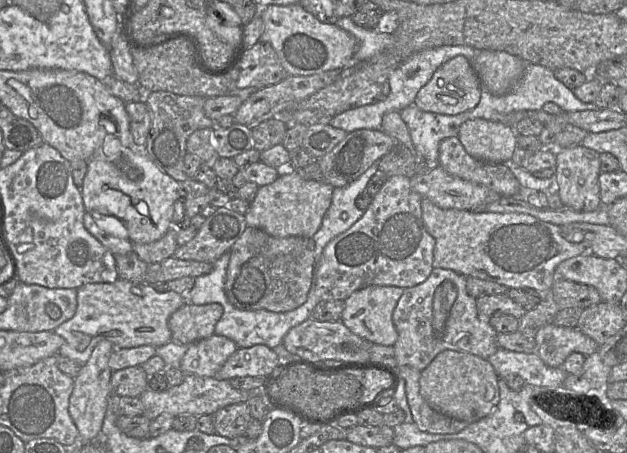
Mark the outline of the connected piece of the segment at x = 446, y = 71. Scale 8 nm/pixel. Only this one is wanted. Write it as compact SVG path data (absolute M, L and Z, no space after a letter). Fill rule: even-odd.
M459 55L437 68L428 83L417 93L414 105L427 112L456 115L475 108L480 98L480 80L469 60Z

